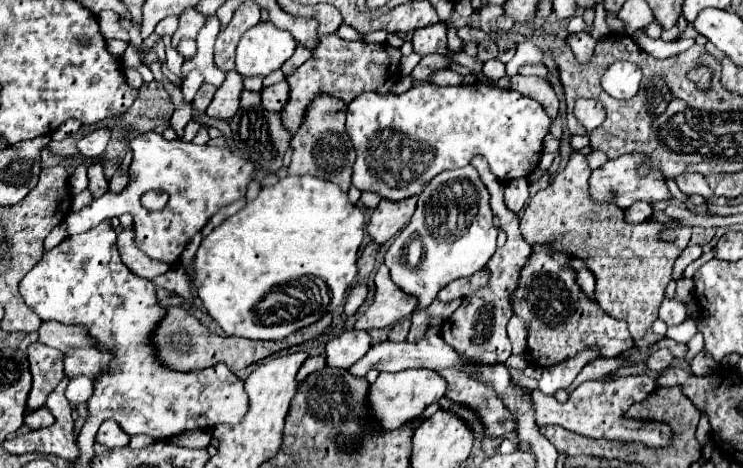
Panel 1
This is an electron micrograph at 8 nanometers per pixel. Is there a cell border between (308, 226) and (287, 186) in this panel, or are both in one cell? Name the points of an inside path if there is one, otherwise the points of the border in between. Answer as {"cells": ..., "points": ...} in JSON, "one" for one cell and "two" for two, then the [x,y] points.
{"cells":"one","points":[[295,206]]}

